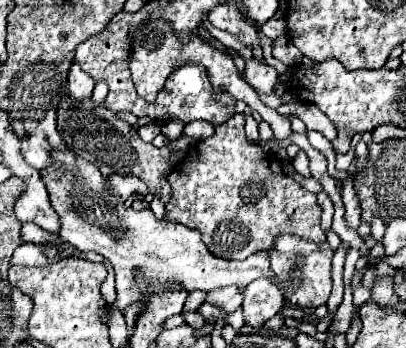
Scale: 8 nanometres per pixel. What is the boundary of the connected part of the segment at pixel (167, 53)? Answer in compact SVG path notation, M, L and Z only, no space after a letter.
M151 20L151 22L147 22L147 24L141 24L141 26L131 34L131 38L133 38L133 54L131 54L129 66L131 66L133 84L135 84L135 88L137 88L137 94L139 94L143 100L153 102L155 96L157 96L157 92L163 88L167 76L169 76L179 64L195 62L195 64L203 64L203 66L207 68L215 92L217 92L219 88L225 88L235 100L247 102L247 106L251 106L253 110L257 110L257 112L263 116L263 120L267 120L267 122L271 124L273 134L275 134L277 140L285 140L285 138L289 138L289 136L293 134L291 124L289 124L289 118L285 118L285 116L281 116L277 110L265 106L265 104L259 100L257 90L255 90L253 86L249 86L249 84L237 74L237 68L235 68L235 64L233 64L233 58L231 58L229 54L225 54L225 52L215 50L209 42L205 42L205 40L201 40L201 38L197 38L197 36L191 36L191 40L189 40L187 44L181 44L181 42L175 38L175 34L173 34L169 22L165 22L165 20Z

